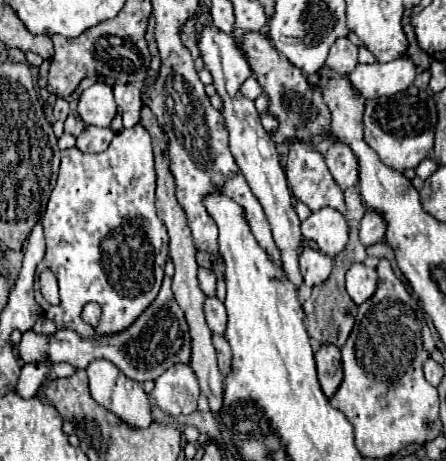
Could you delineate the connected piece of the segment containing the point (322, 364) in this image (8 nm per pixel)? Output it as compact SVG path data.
M322 345L320 351L316 353L316 365L318 365L320 387L322 387L324 395L330 399L338 391L338 387L344 379L340 349L334 345Z

